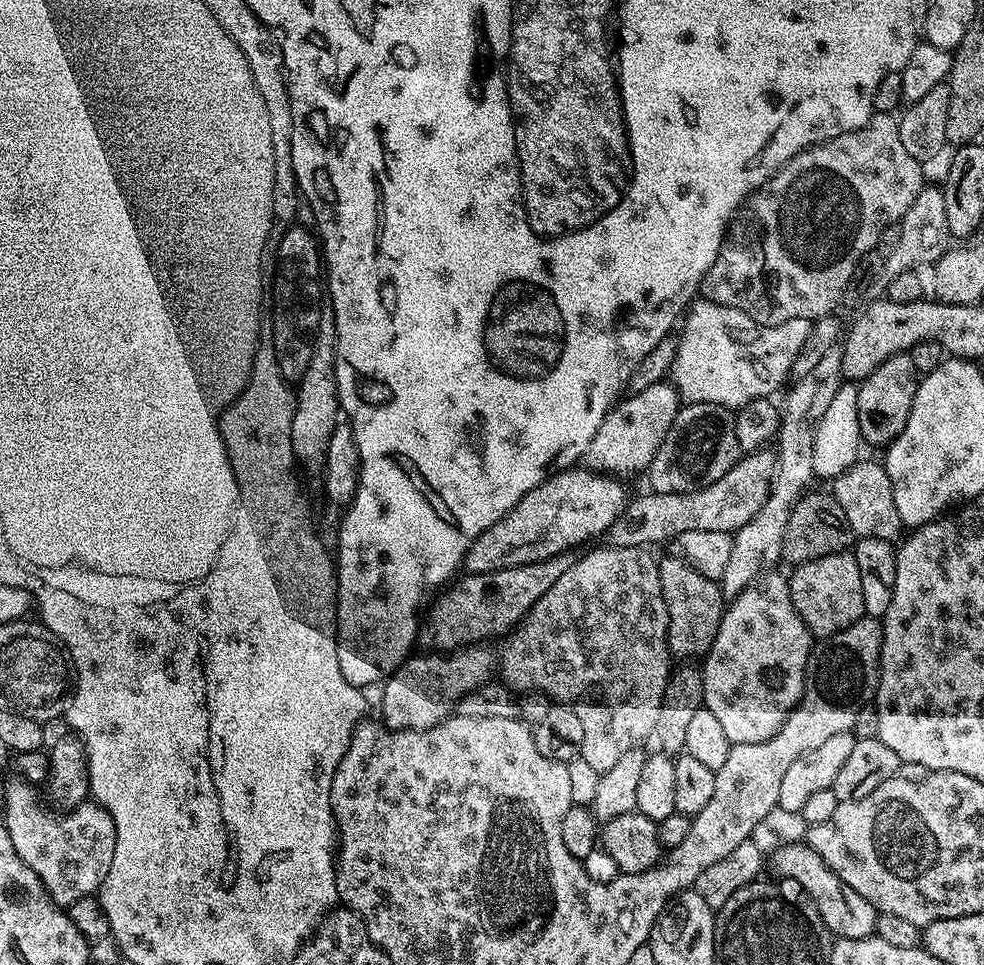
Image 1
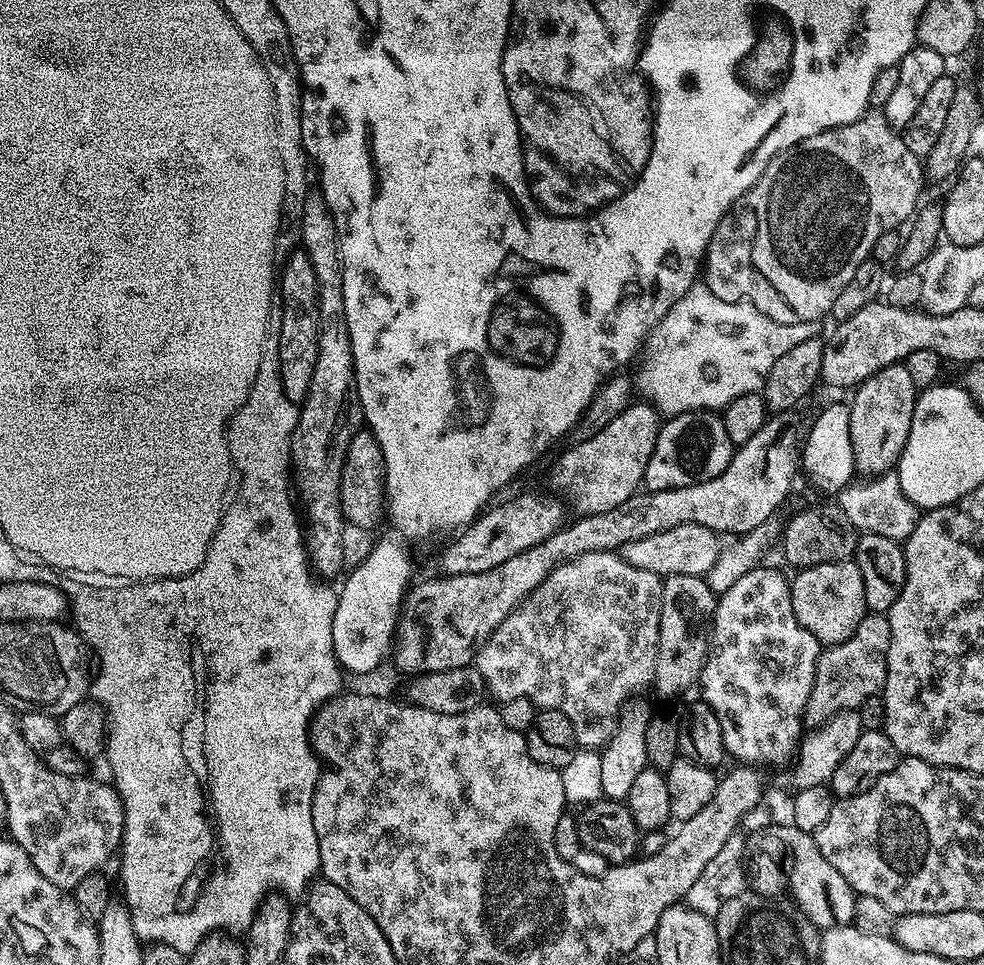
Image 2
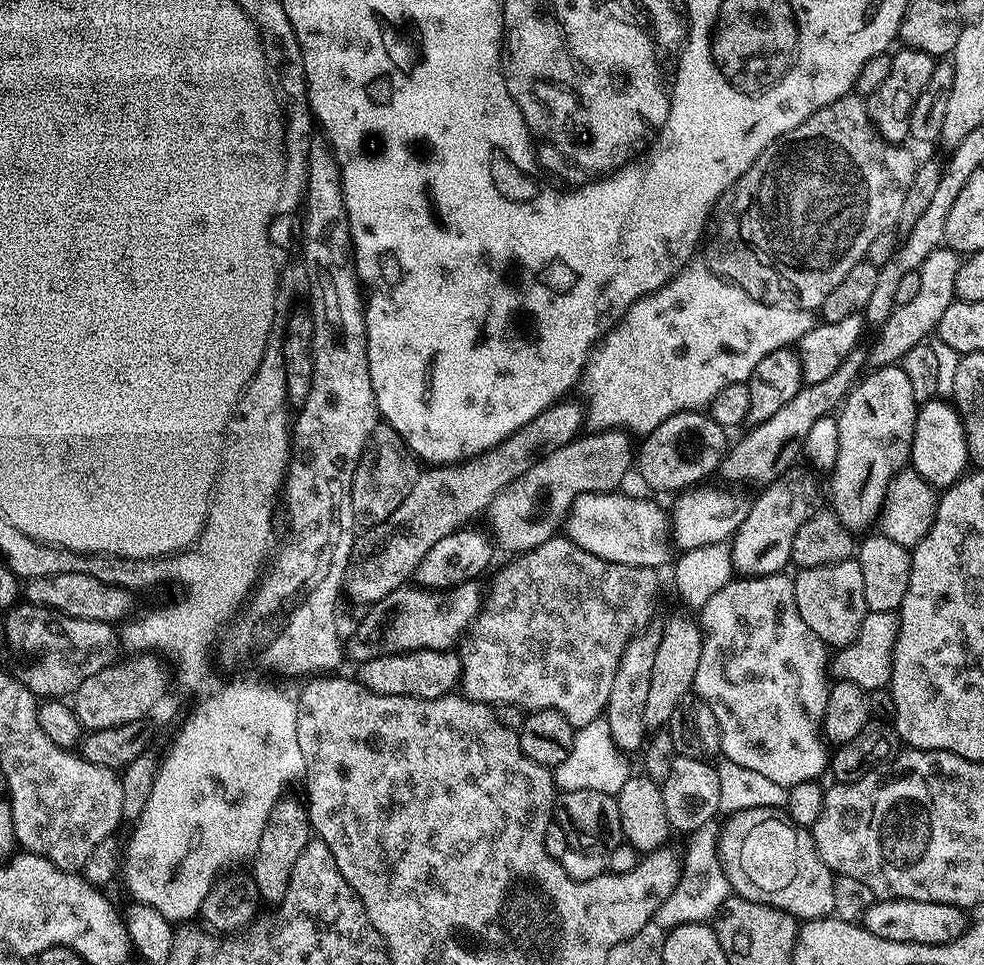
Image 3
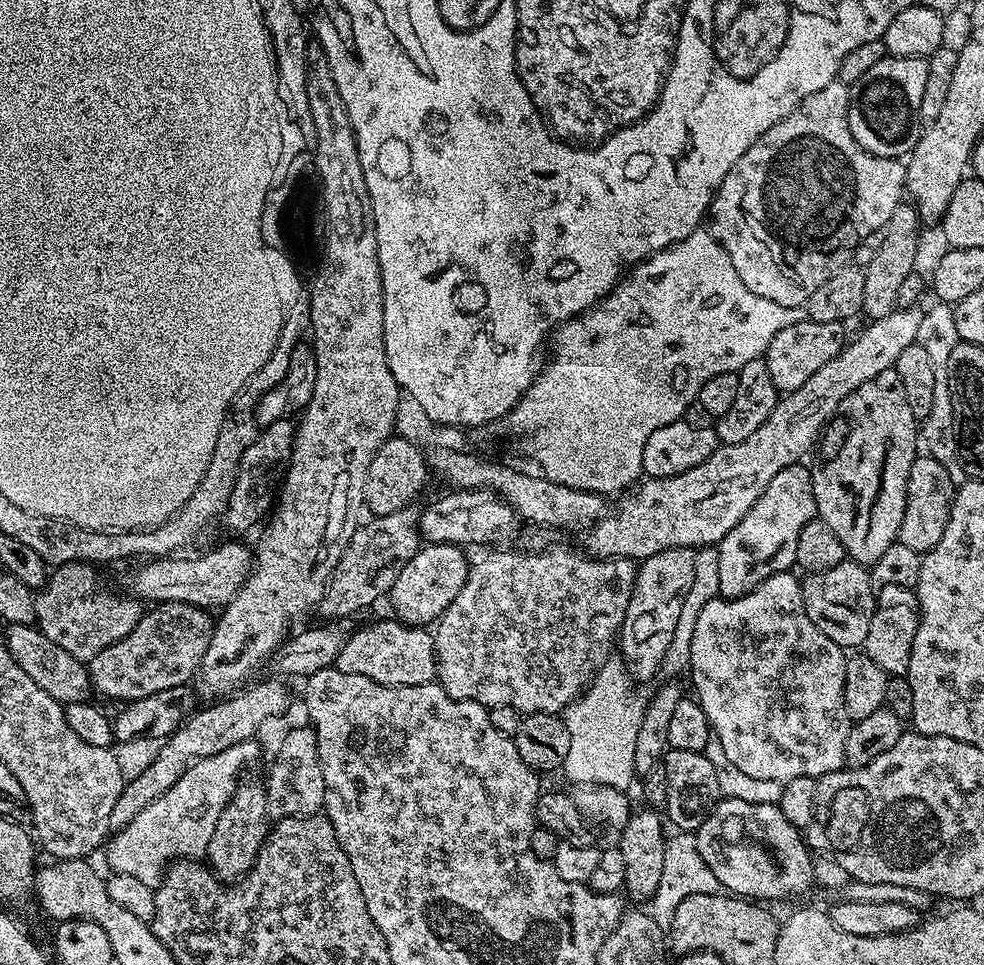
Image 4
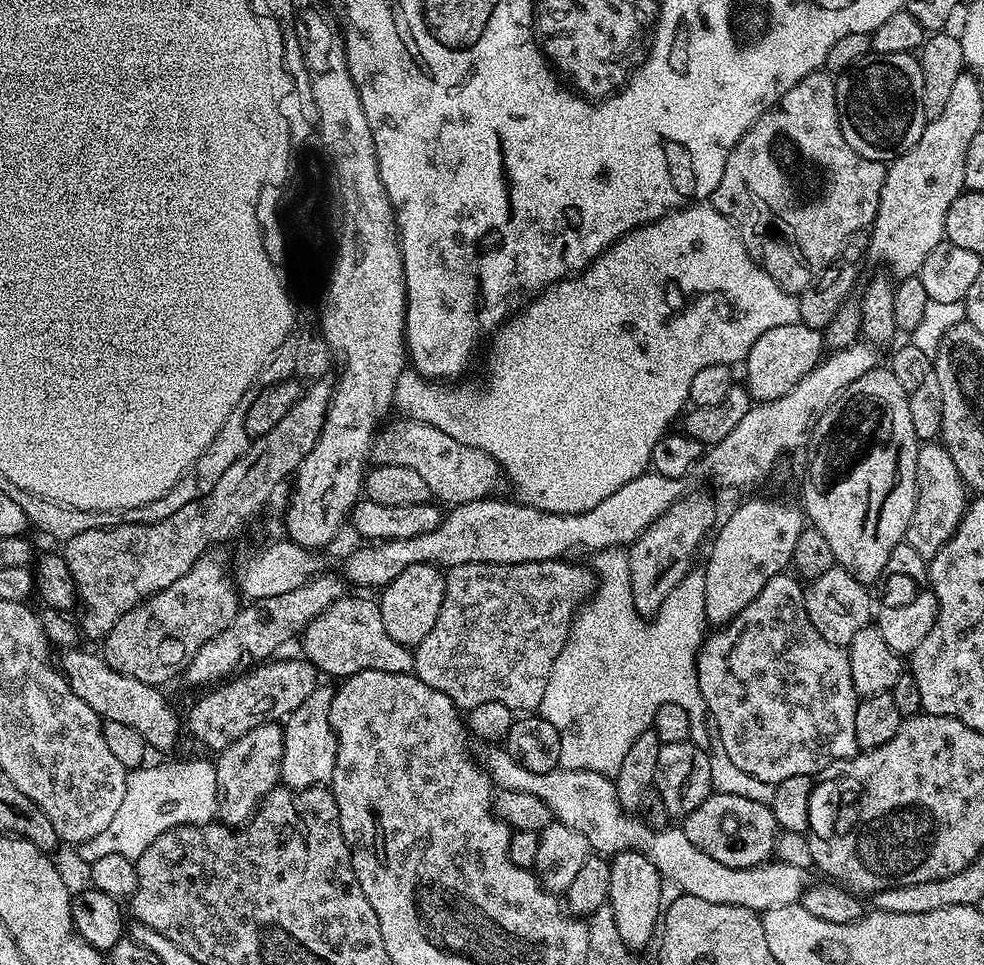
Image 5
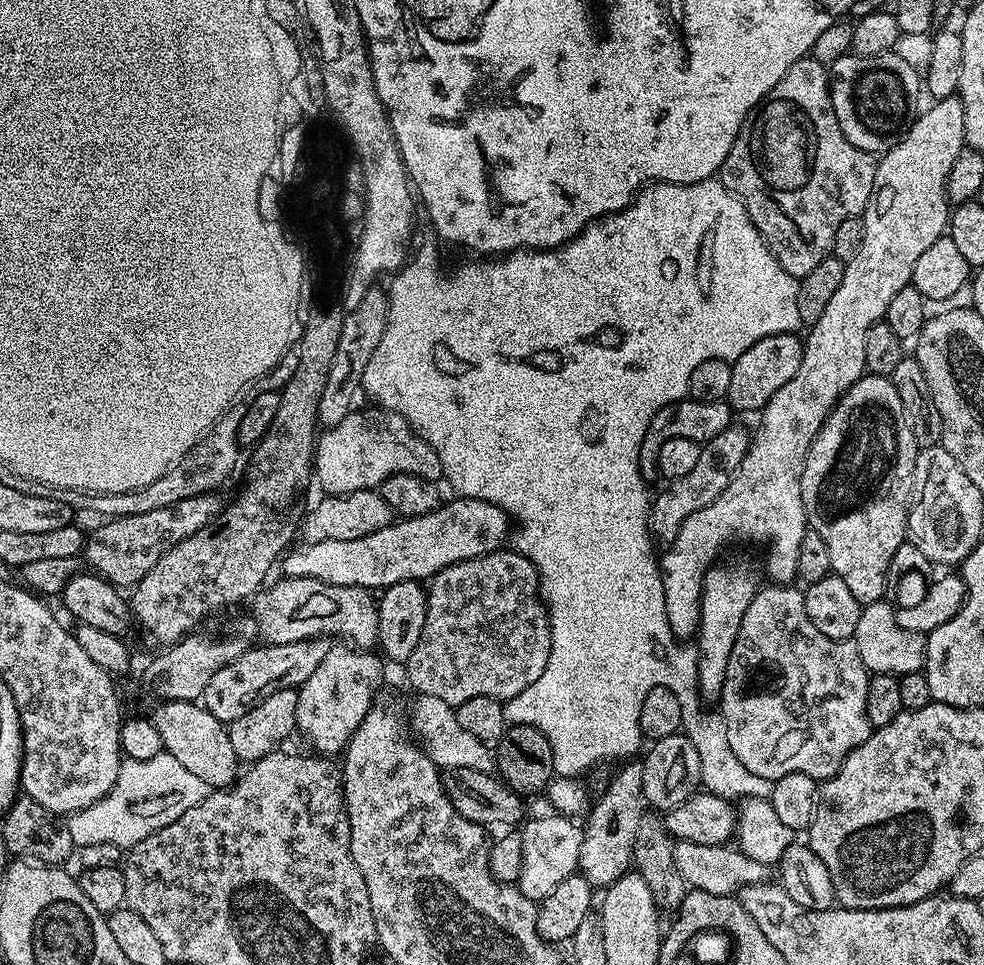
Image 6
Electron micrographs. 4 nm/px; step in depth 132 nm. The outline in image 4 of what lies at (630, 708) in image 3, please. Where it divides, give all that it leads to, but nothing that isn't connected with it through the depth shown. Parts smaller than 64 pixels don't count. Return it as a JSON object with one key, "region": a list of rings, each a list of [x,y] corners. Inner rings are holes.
{"region":[[[667,548],[639,561],[630,602],[618,629],[619,655],[628,669],[628,675],[637,681],[650,679],[663,663],[664,654],[678,626],[678,614],[682,614],[686,594],[696,581],[696,553],[695,548]]]}

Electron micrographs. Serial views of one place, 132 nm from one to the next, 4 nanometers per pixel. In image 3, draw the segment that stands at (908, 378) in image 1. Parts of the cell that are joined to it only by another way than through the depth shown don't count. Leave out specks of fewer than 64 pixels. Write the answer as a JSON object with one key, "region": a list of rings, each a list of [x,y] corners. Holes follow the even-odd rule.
{"region":[[[898,366],[869,371],[845,396],[836,422],[838,458],[830,469],[830,508],[849,532],[864,534],[871,529],[868,528],[871,524],[873,527],[877,523],[890,482],[909,463],[912,455],[917,411],[910,382]]]}

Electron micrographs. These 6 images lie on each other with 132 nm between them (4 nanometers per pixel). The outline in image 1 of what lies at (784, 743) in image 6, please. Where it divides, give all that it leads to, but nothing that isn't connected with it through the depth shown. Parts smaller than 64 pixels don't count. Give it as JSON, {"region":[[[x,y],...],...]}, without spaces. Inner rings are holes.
{"region":[[[774,575],[760,576],[725,607],[718,634],[702,660],[703,707],[718,717],[718,722],[732,745],[766,742],[778,734],[785,727],[792,709],[799,704],[806,687],[806,673],[814,652],[814,637],[802,622],[798,610],[794,610],[787,579],[783,575]]]}

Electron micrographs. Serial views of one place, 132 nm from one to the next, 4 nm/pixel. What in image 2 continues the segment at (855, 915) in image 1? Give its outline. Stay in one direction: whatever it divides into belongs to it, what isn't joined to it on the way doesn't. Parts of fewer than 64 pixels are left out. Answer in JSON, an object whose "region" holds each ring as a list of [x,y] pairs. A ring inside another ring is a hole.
{"region":[[[769,823],[768,828],[760,828],[756,833],[751,834],[747,841],[746,853],[746,876],[750,881],[750,888],[760,896],[780,896],[787,890],[796,899],[796,904],[800,907],[800,912],[819,930],[851,925],[854,918],[855,904],[857,897],[852,891],[852,887],[822,858],[822,850],[818,850],[815,835],[811,832],[803,832],[794,827],[793,824],[776,825]]]}

